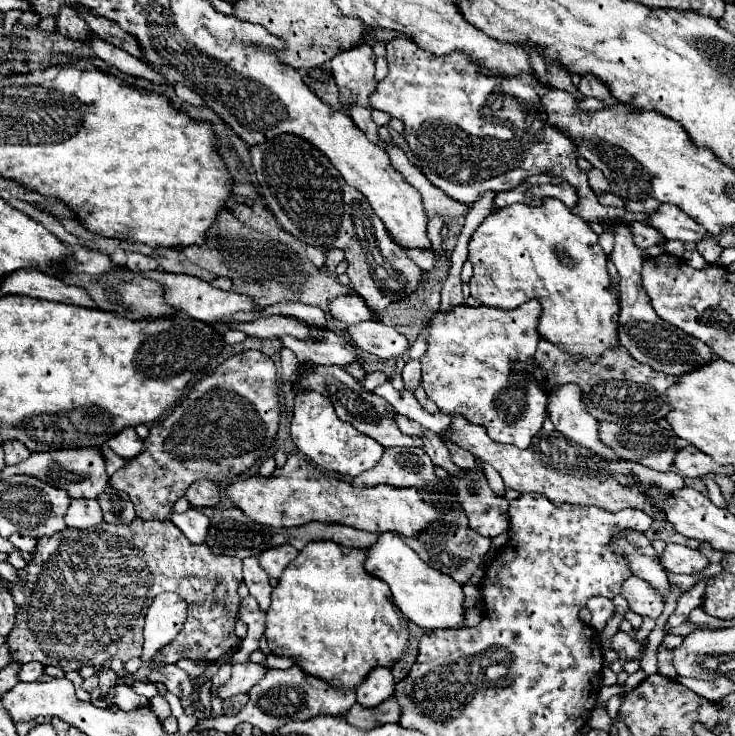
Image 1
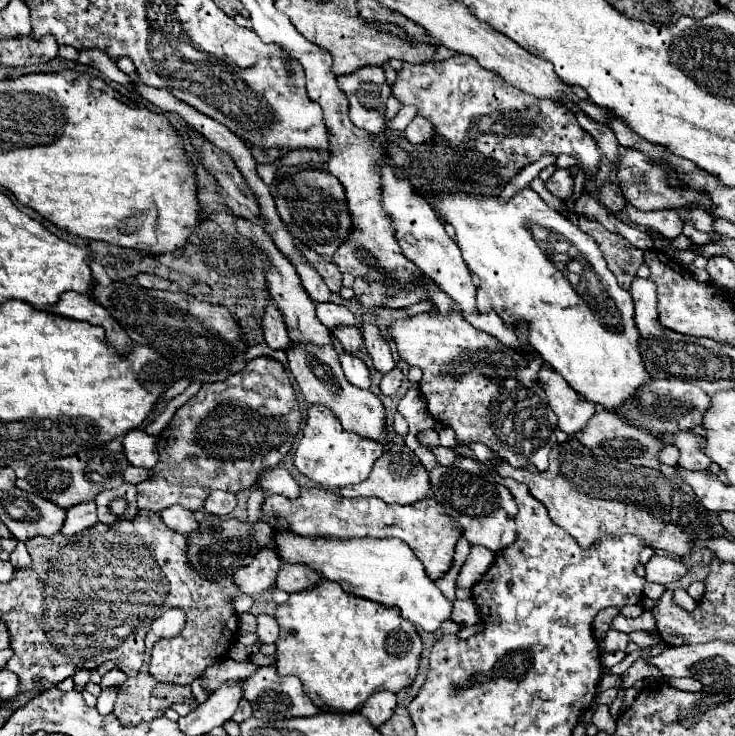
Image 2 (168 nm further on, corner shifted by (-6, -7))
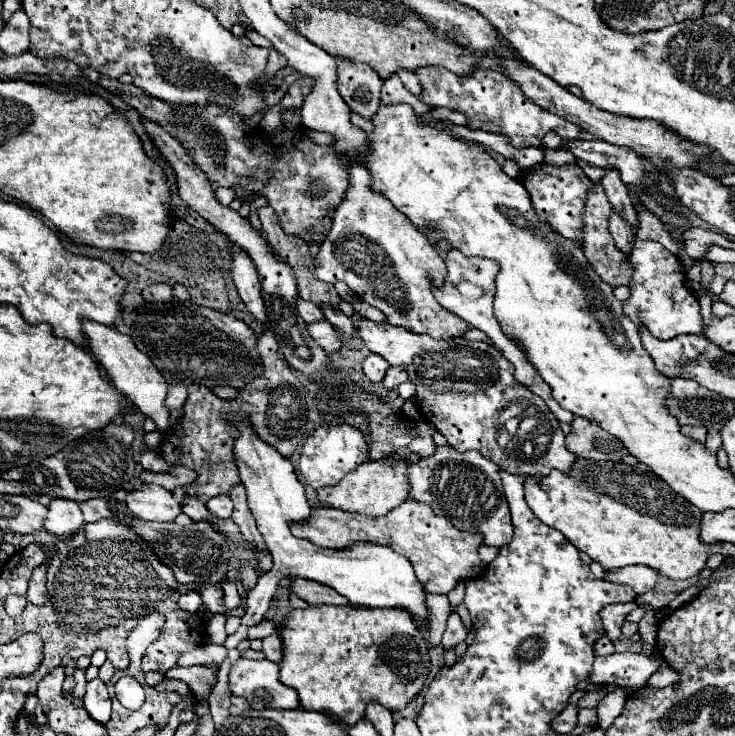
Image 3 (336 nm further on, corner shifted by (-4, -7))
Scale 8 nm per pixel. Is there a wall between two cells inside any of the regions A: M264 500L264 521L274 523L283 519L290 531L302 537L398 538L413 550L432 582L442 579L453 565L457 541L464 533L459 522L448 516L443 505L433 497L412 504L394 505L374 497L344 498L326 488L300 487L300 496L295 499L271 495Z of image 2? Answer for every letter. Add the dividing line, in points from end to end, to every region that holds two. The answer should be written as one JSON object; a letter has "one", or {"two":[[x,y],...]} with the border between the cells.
{"A":"one"}

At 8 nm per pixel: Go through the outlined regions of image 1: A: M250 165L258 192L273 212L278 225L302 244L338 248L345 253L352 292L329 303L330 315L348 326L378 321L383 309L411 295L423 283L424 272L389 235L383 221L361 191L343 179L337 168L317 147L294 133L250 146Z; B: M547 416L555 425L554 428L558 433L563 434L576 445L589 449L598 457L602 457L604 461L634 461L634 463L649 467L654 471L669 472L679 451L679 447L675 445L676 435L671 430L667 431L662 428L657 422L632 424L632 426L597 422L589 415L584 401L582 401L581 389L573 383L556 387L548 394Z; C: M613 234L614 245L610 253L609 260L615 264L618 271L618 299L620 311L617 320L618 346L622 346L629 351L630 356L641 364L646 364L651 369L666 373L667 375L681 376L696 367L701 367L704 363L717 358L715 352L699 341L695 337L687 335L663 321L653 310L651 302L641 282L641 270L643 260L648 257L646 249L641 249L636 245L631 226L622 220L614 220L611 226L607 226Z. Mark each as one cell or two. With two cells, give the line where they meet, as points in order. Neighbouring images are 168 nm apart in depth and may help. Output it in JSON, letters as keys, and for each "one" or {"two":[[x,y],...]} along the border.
{"A":{"two":[[352,292],[355,292],[378,314]]},"B":{"two":[[599,422],[599,438],[622,459]]},"C":"one"}

